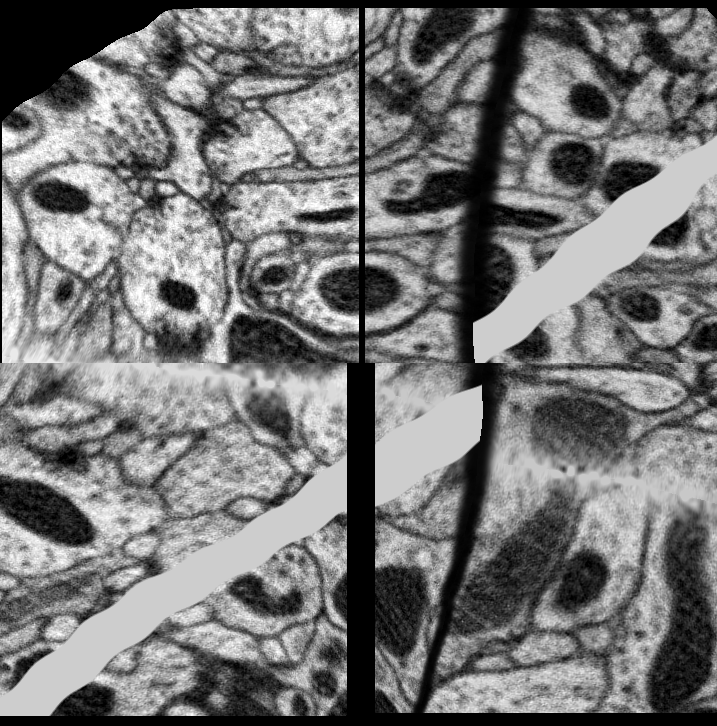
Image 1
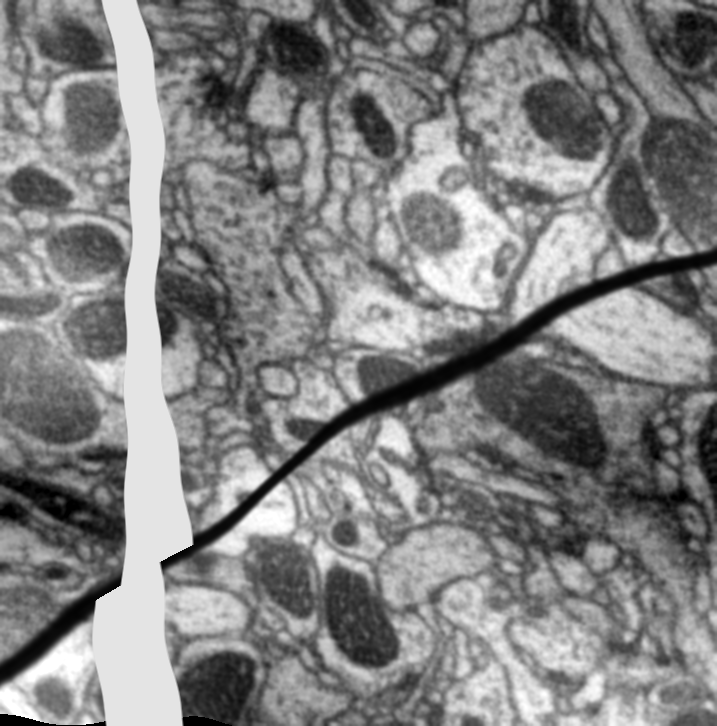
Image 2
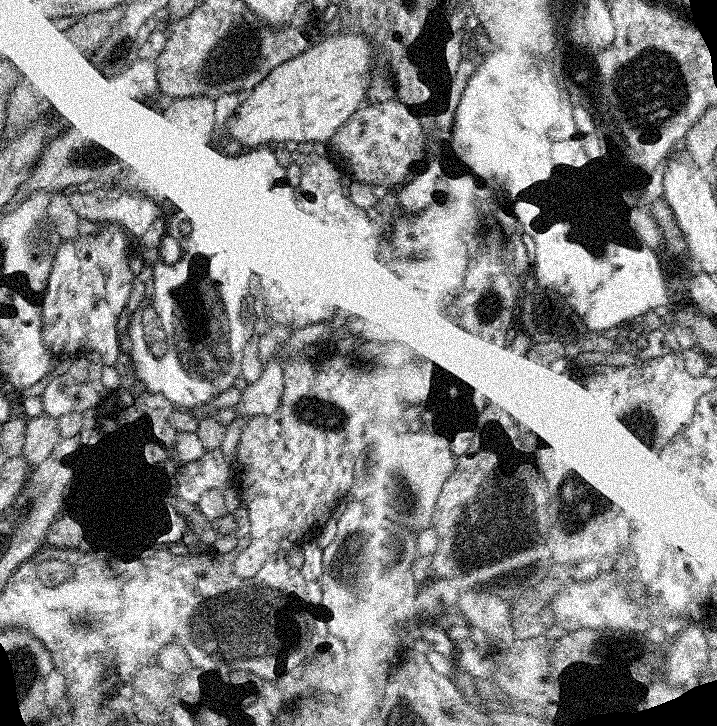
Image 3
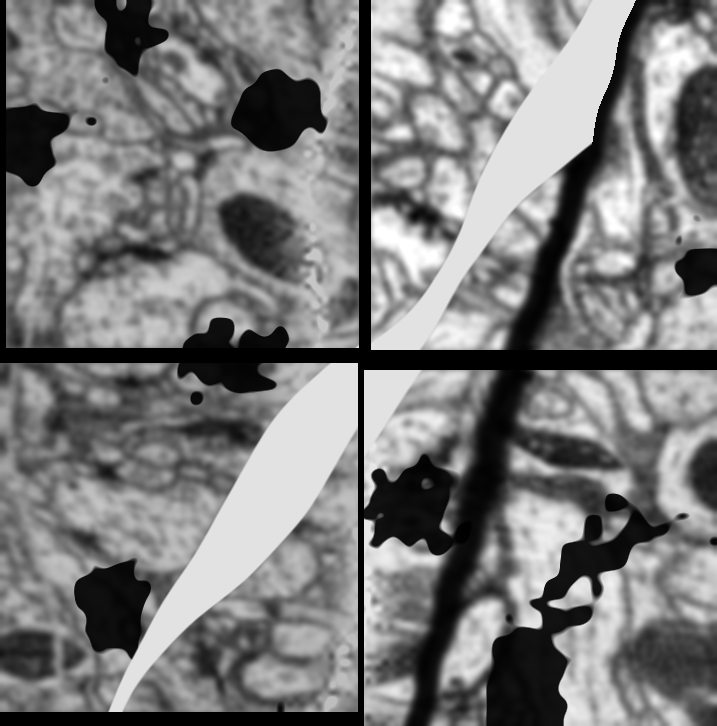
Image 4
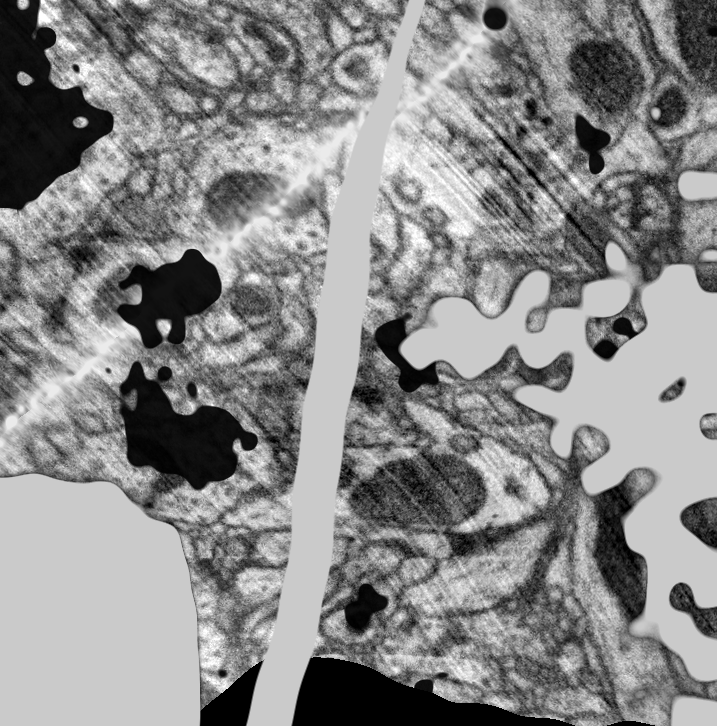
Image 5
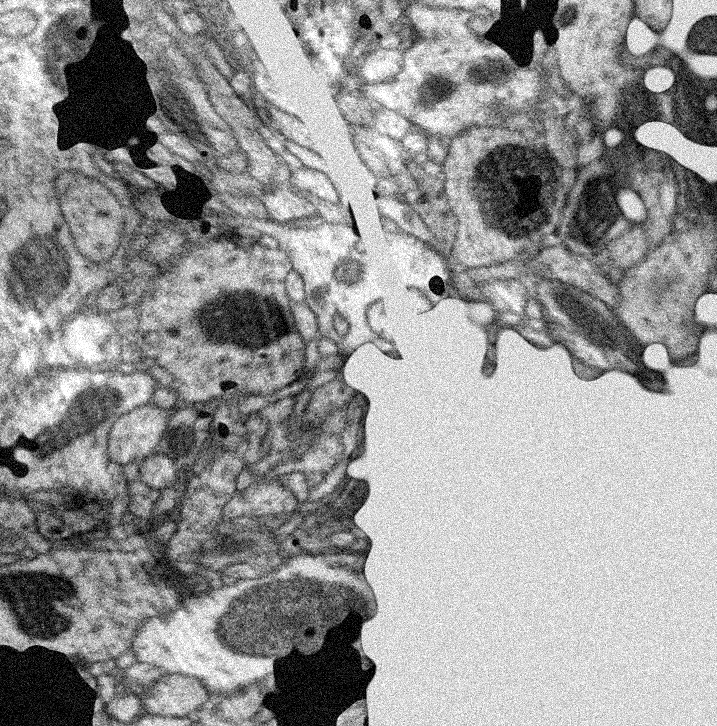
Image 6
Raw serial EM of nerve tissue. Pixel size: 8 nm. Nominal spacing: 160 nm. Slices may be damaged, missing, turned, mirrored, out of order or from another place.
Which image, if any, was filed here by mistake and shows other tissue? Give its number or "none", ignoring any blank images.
1

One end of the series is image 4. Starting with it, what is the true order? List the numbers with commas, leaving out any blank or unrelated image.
4, 5, 6, 3, 2

